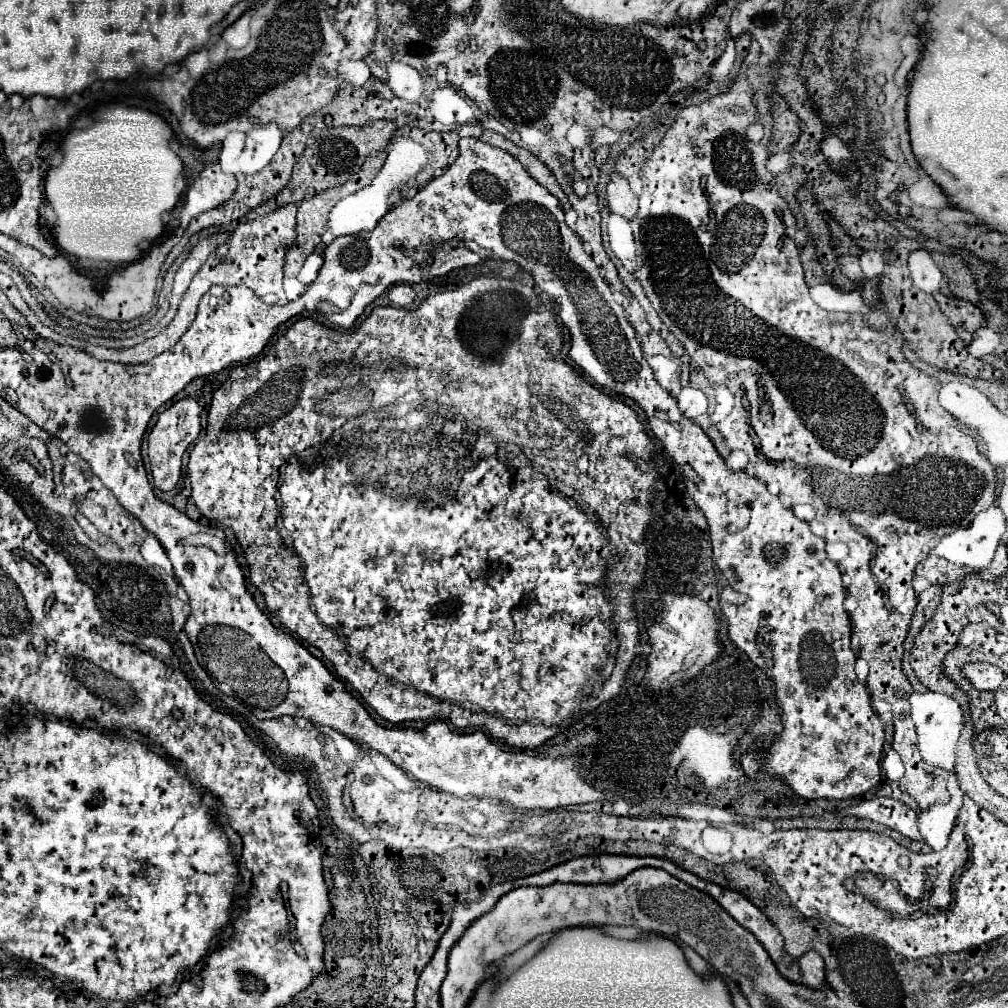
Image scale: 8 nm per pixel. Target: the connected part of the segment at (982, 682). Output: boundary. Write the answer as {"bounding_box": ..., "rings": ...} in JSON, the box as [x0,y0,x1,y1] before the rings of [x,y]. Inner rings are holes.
{"bounding_box":[963,663,1007,691],"rings":[[[969,663],[963,667],[963,671],[979,691],[997,691],[1007,679],[1007,675],[991,663]]]}

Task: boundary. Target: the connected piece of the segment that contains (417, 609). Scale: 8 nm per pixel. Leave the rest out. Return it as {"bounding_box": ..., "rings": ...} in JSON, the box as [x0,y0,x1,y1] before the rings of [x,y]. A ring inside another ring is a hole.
{"bounding_box":[189,277,657,747],"rings":[[[479,277],[455,291],[427,297],[415,311],[375,307],[357,331],[335,331],[313,319],[299,319],[285,331],[285,335],[279,337],[265,357],[249,361],[247,365],[237,365],[229,379],[213,395],[205,435],[189,453],[189,479],[193,487],[191,497],[195,505],[207,519],[221,522],[237,535],[249,565],[251,581],[263,593],[269,613],[303,641],[319,647],[325,659],[333,663],[337,675],[343,677],[383,719],[391,723],[443,719],[451,721],[459,729],[469,725],[483,727],[493,739],[509,745],[537,747],[561,729],[545,725],[565,725],[573,715],[584,712],[579,707],[585,699],[583,709],[591,711],[621,691],[621,683],[639,643],[631,595],[641,589],[645,579],[645,529],[655,521],[655,513],[651,511],[653,493],[649,493],[649,487],[657,481],[657,473],[649,471],[655,469],[651,461],[653,445],[639,423],[637,413],[623,401],[609,399],[595,389],[591,391],[589,381],[561,357],[561,349],[563,333],[555,317],[539,303],[535,289],[503,277]],[[443,497],[453,499],[453,503],[435,507],[435,499],[443,501]],[[613,547],[619,551],[619,563]],[[315,609],[321,621],[313,615]],[[463,703],[469,703],[475,711],[461,707]]]}

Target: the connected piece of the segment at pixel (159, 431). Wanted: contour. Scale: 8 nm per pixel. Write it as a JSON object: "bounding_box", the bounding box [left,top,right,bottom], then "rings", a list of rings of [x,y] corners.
{"bounding_box":[149,397,201,491],"rings":[[[191,397],[179,399],[159,415],[153,431],[149,433],[149,461],[151,461],[151,475],[153,475],[157,489],[171,491],[177,485],[177,481],[181,477],[183,453],[201,433],[199,413],[201,413],[201,407],[195,399],[191,399]]]}

